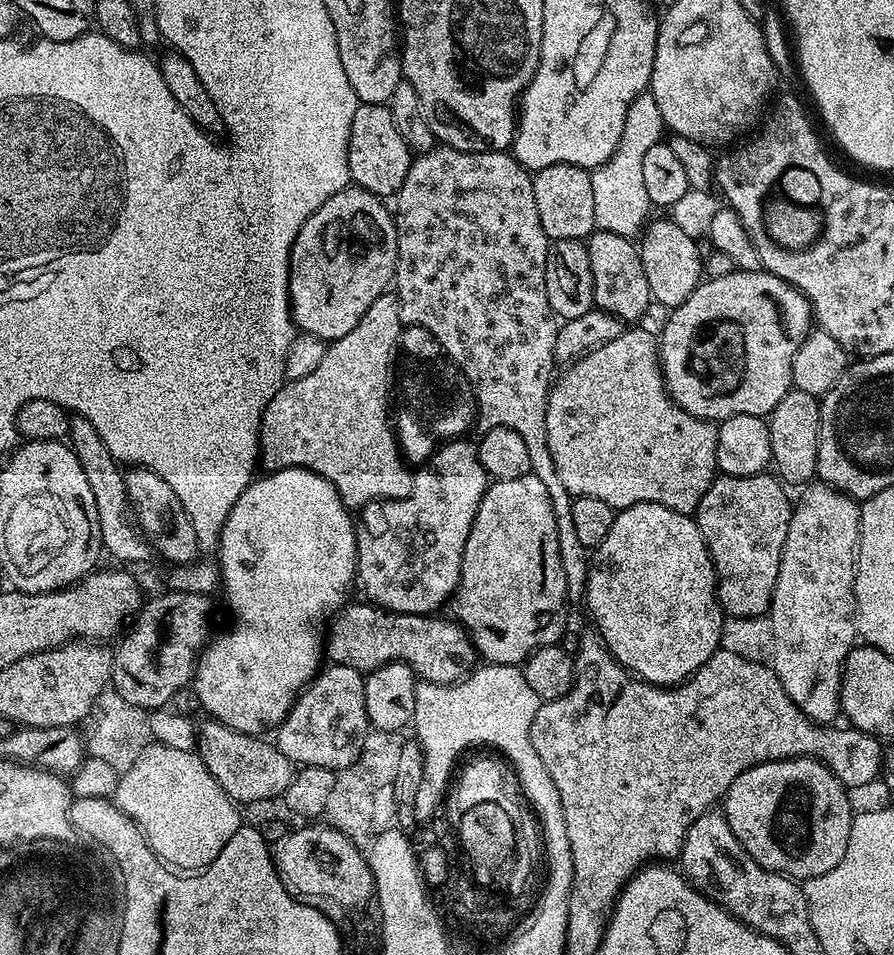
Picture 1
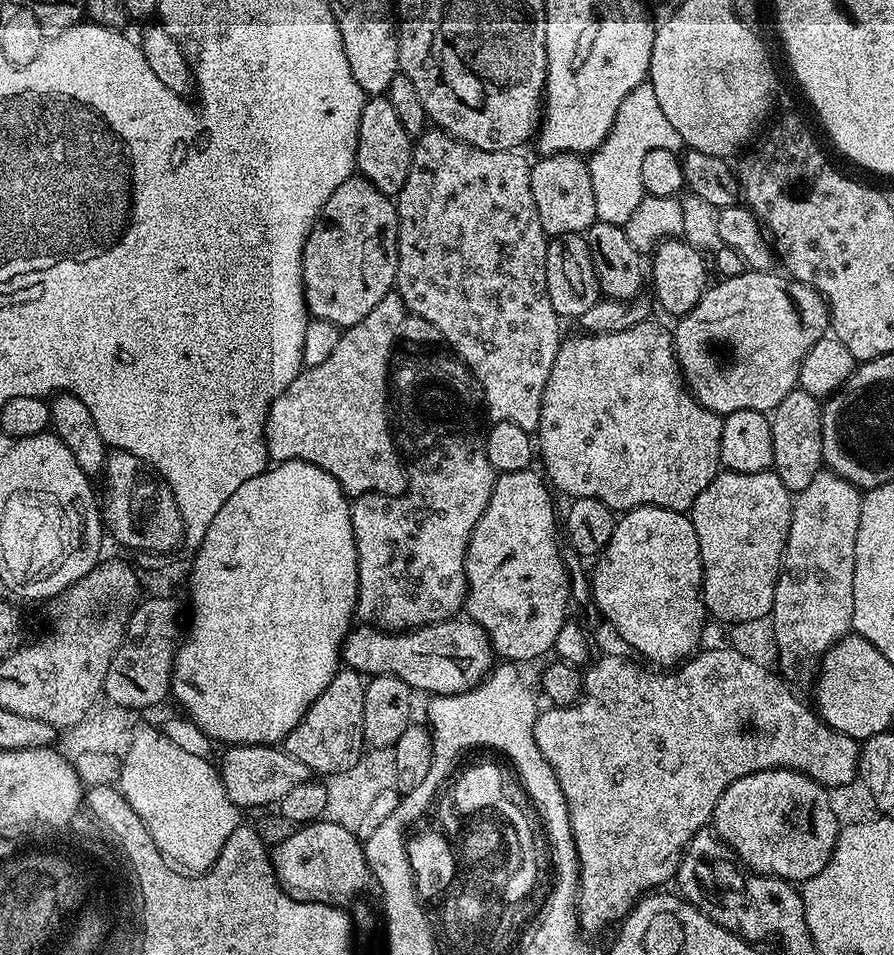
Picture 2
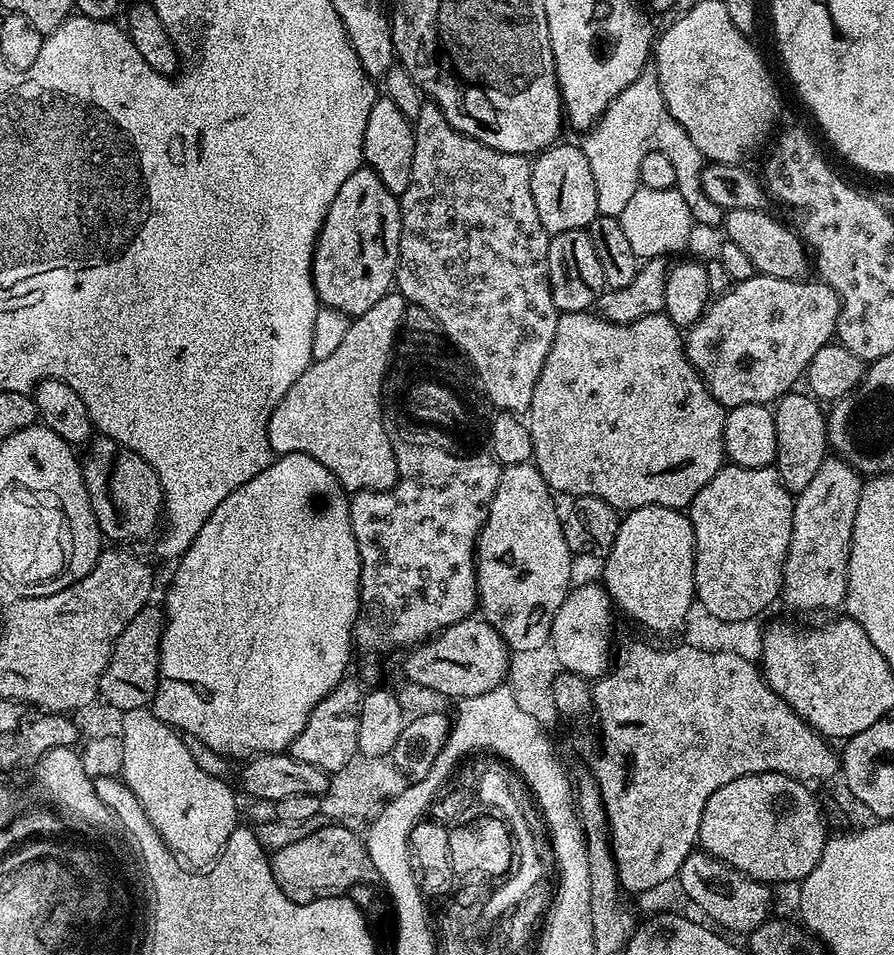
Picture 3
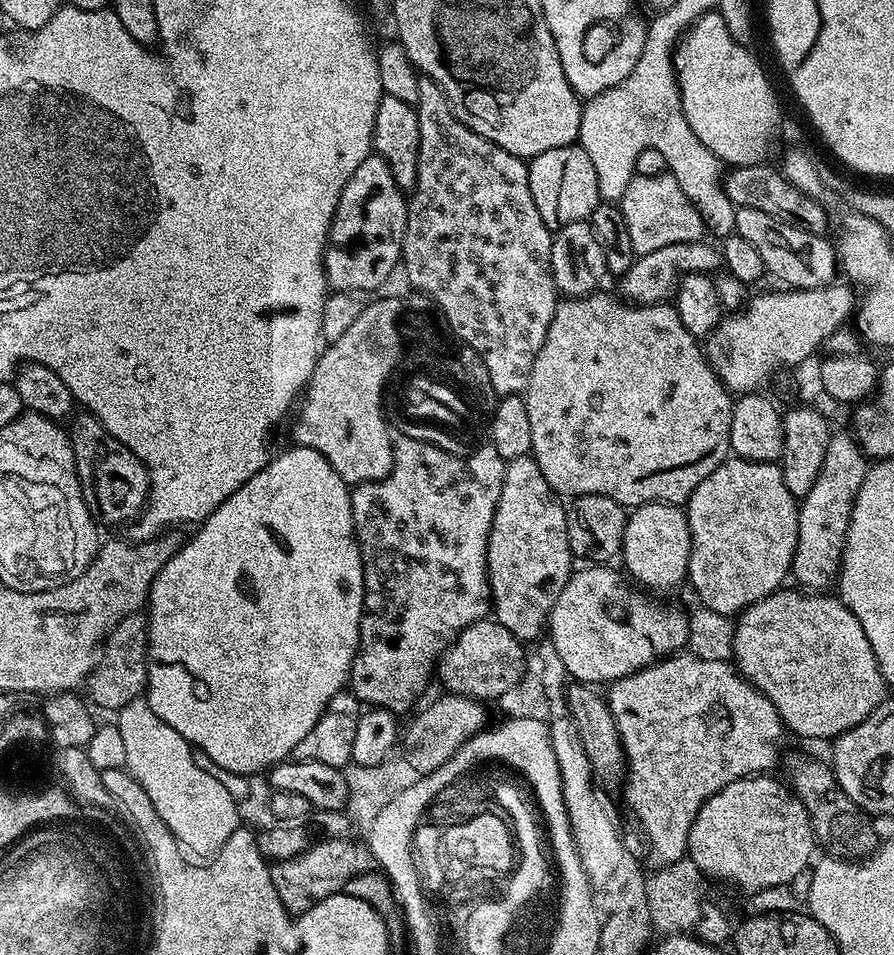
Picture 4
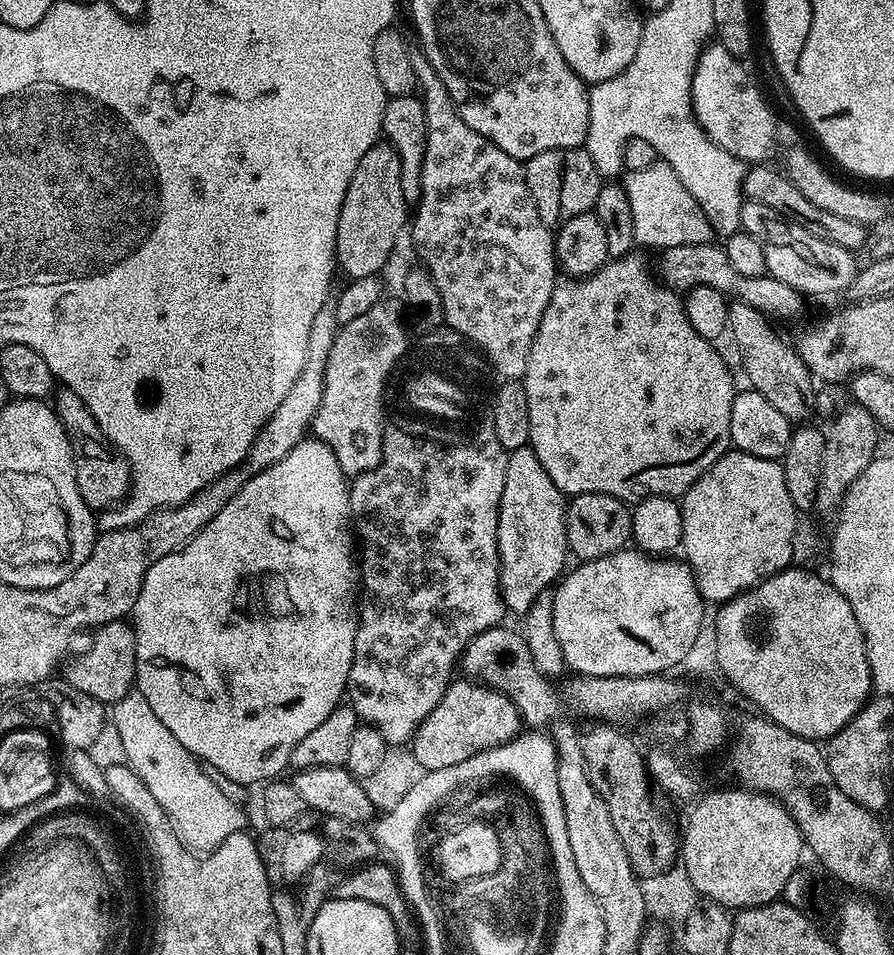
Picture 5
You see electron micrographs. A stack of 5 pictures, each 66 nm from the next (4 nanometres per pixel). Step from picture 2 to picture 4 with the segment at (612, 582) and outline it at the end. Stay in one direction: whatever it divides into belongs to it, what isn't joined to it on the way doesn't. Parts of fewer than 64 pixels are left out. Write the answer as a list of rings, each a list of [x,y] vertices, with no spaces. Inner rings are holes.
[[[642,504],[628,517],[628,525],[624,527],[624,547],[622,561],[628,572],[640,584],[653,588],[656,592],[668,592],[681,583],[685,583],[688,575],[688,559],[692,549],[692,535],[688,529],[688,517],[683,507],[674,504]]]

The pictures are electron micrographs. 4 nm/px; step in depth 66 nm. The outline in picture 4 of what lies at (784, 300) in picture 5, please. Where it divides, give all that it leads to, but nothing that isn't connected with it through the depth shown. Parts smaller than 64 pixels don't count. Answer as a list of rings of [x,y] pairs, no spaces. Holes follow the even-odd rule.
[[[703,239],[691,240],[690,242],[674,242],[674,246],[661,246],[659,250],[650,250],[645,256],[637,255],[629,266],[627,272],[619,281],[619,295],[625,301],[637,306],[649,304],[662,304],[671,301],[676,295],[676,288],[690,274],[712,274],[715,268],[722,264],[722,256],[710,245],[704,244]]]

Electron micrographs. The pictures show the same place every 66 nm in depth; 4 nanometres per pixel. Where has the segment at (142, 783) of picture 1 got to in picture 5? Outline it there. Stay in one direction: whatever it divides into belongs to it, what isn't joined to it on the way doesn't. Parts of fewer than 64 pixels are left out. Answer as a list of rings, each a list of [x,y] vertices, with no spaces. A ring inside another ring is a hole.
[[[138,690],[127,692],[121,700],[111,705],[110,723],[122,737],[128,767],[134,770],[134,774],[138,774],[138,778],[142,778],[142,782],[146,782],[146,790],[154,794],[154,799],[157,800],[158,806],[162,806],[170,827],[175,830],[185,848],[196,854],[207,854],[216,851],[219,844],[230,838],[230,834],[245,831],[243,812],[245,809],[227,799],[214,782],[202,774],[201,761],[192,756],[190,750],[186,750],[186,746],[182,746],[182,742],[178,742],[178,738],[170,734],[170,730],[166,730],[166,725],[160,721],[158,714],[150,710],[150,702],[146,702],[146,698],[142,698]]]

